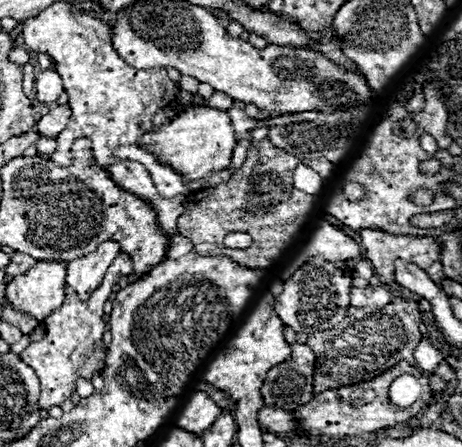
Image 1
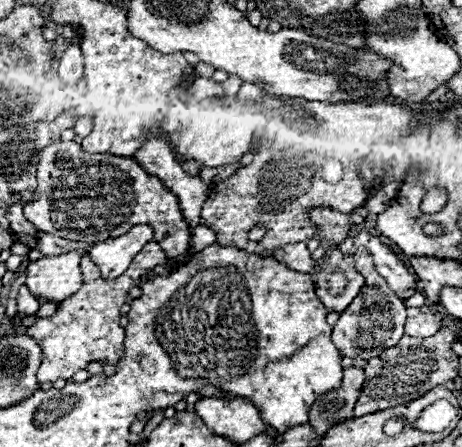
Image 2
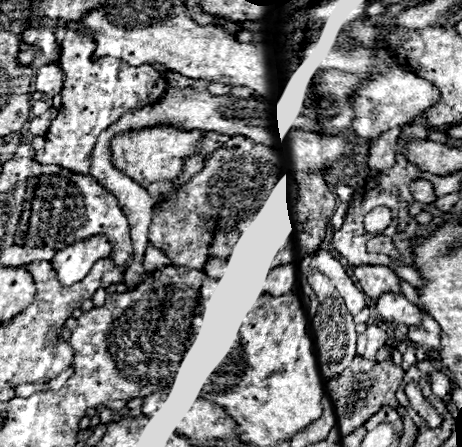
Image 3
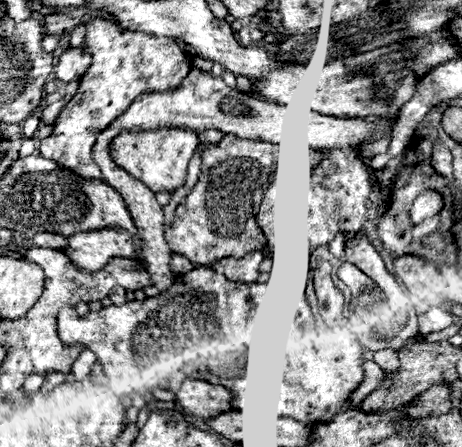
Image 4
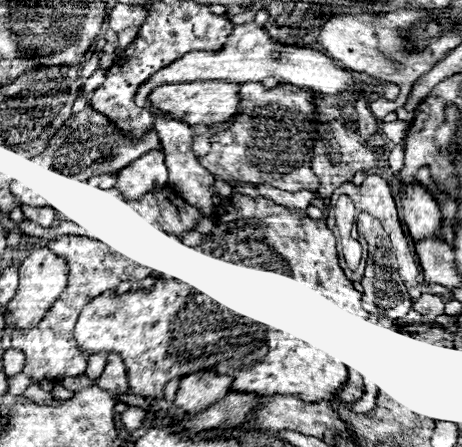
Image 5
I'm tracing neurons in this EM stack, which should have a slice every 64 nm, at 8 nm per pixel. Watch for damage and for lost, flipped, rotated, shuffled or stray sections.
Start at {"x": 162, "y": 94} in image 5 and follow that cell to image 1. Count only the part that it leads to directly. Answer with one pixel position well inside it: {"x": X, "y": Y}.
{"x": 201, "y": 142}

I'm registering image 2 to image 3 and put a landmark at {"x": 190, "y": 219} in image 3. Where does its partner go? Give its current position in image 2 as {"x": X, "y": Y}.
{"x": 237, "y": 205}

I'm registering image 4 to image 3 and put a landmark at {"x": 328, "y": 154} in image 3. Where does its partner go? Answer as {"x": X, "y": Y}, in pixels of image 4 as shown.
{"x": 378, "y": 131}

